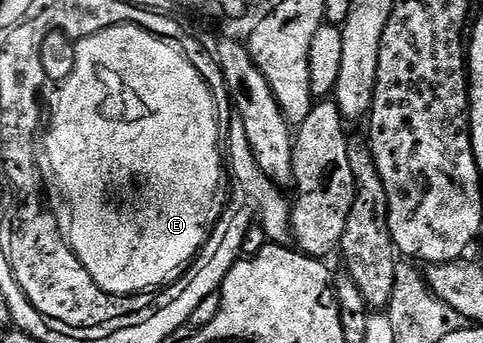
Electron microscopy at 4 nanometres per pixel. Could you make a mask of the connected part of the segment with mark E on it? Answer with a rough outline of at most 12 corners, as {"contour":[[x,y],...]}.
{"contour":[[81,33],[42,156],[112,296],[214,224],[220,124],[182,42]]}

